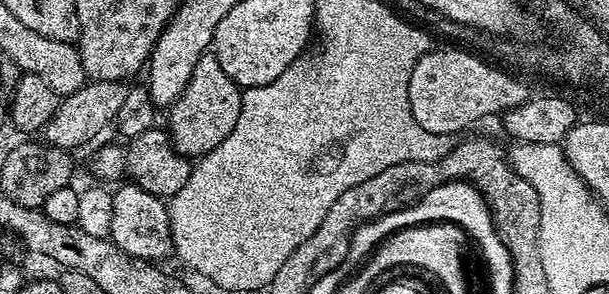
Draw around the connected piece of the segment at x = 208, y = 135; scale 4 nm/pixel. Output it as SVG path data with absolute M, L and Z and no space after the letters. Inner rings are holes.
M213 53L202 55L192 73L192 81L188 81L184 93L168 109L168 134L175 149L187 157L201 157L216 149L236 129L236 121L240 121L242 92L243 88L236 86L232 77L220 69L220 61L216 61Z

